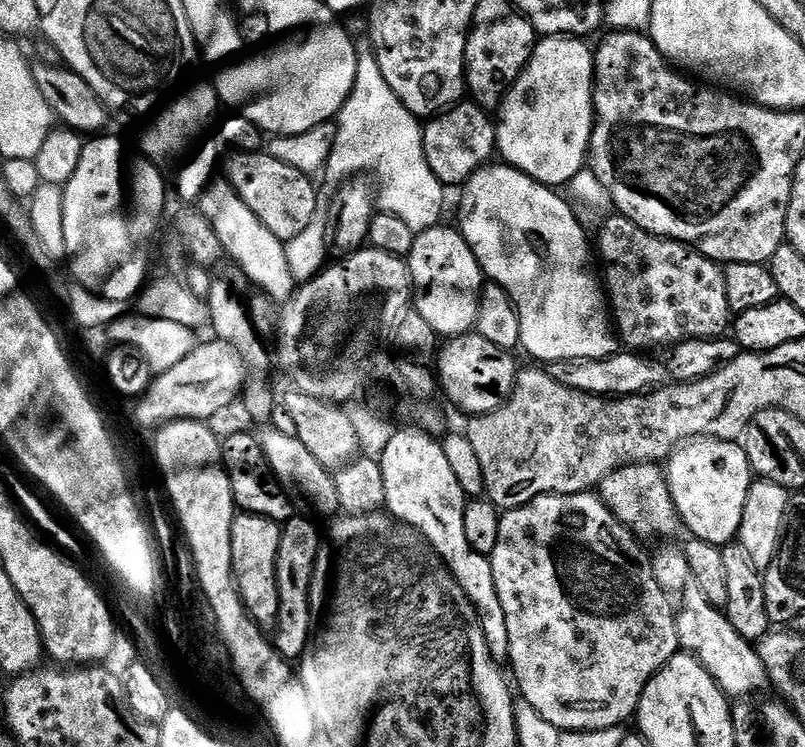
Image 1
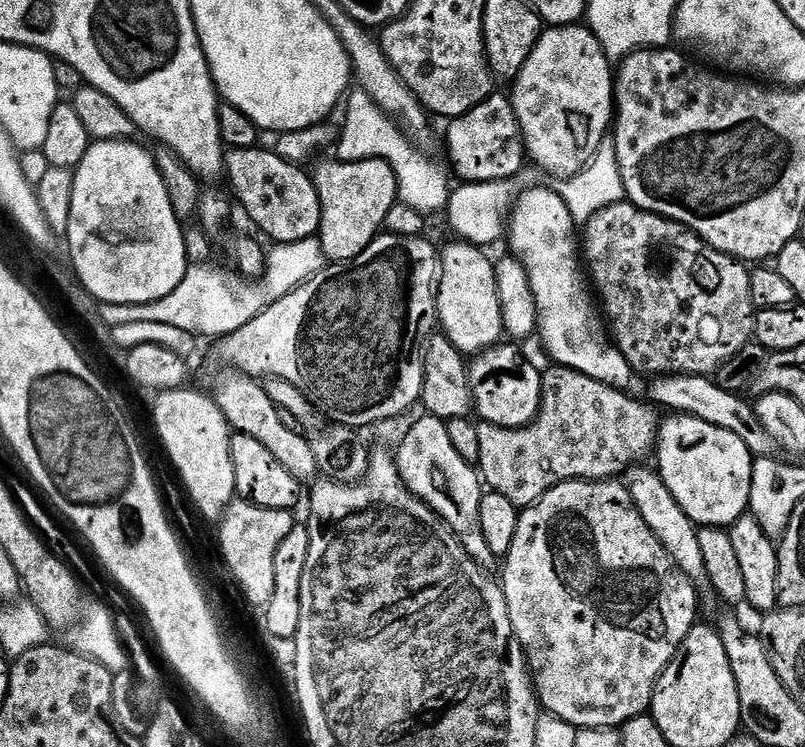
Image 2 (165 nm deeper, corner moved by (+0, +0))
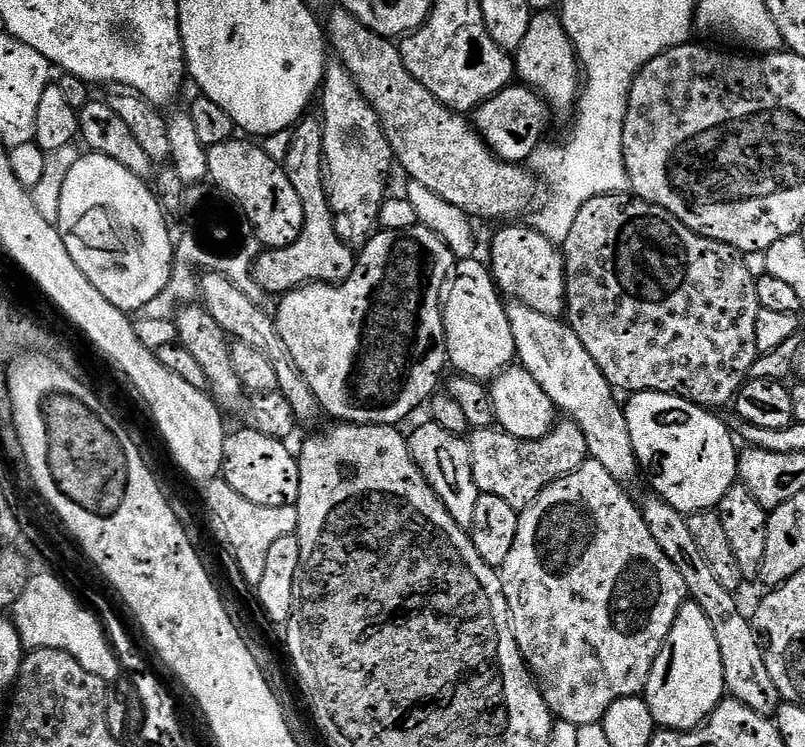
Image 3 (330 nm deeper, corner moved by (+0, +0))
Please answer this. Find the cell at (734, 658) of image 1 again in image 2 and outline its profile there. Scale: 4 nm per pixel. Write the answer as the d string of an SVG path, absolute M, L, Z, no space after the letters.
M632 466L627 469L626 483L628 493L646 526L658 538L658 542L668 551L668 556L672 563L684 573L685 576L695 577L699 568L703 568L702 550L698 547L698 528L692 523L692 519L684 513L682 506L674 502L674 494L666 486L666 482L660 477L659 471L655 467L640 468Z

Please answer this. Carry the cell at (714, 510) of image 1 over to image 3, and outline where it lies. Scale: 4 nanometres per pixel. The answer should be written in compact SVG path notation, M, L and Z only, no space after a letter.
M634 392L627 399L624 417L641 469L652 471L652 488L656 491L653 493L674 510L685 514L713 511L738 480L737 441L734 436L732 441L727 426L712 413L715 411L694 404L685 396L673 396L670 392Z

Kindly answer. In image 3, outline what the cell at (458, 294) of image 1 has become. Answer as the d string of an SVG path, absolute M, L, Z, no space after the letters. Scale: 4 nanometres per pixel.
M480 258L459 261L442 303L448 363L453 369L456 367L459 375L488 382L517 359L508 309L496 286L496 279L492 277L492 269L485 261L484 264Z

